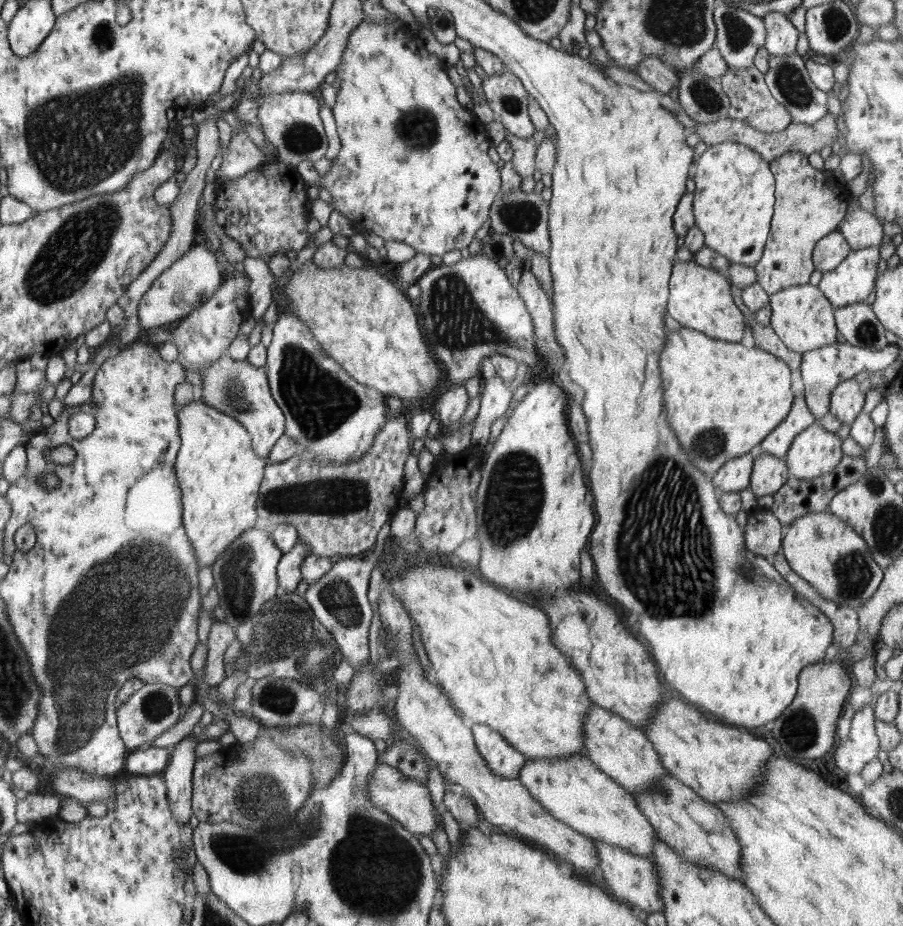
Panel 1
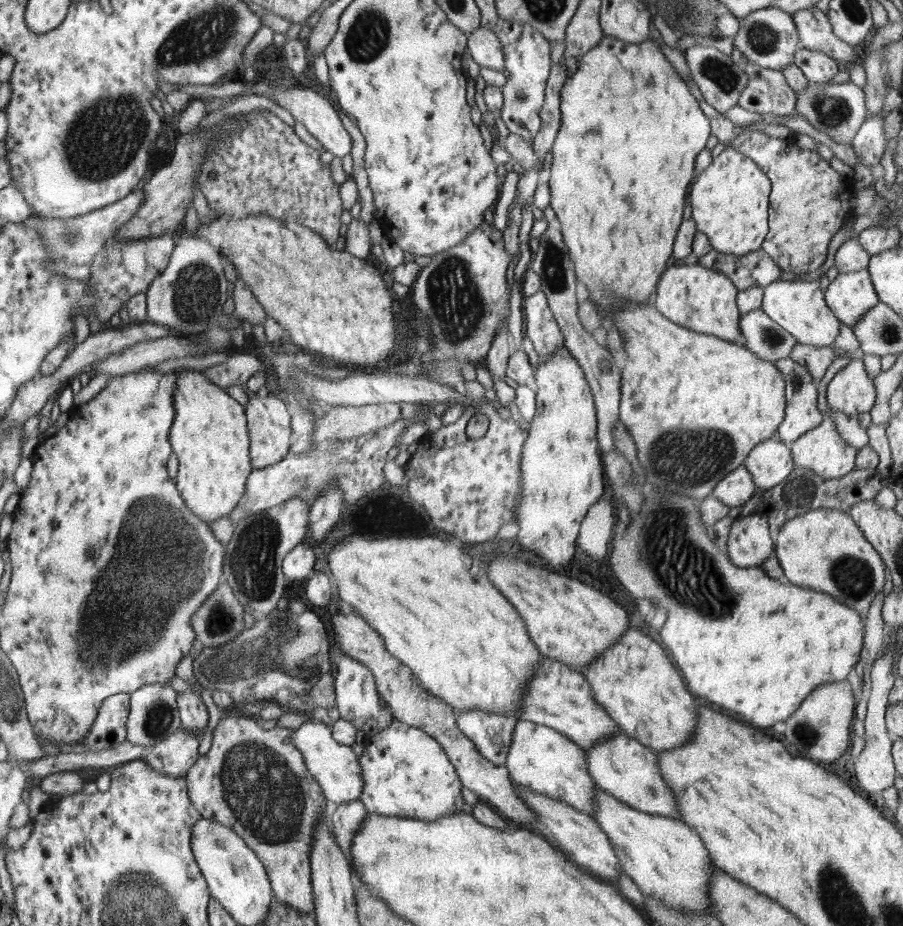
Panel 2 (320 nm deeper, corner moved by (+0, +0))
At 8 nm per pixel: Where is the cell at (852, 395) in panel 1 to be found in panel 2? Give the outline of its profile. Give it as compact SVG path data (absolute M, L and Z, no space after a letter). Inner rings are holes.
M852 359L831 379L826 389L829 408L855 417L870 412L876 400L874 381L868 377L862 359Z

